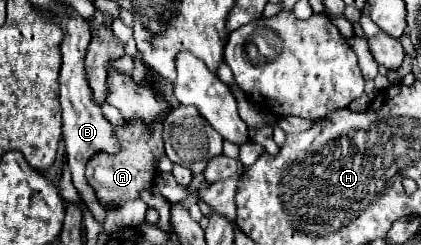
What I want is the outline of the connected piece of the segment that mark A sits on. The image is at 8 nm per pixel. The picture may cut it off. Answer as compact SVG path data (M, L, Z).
M127 123L123 127L115 127L115 133L119 133L119 141L123 145L119 155L107 155L99 153L87 163L87 183L95 189L99 203L107 201L129 201L129 199L139 199L141 189L149 189L155 179L155 159L165 155L163 149L163 137L161 137L161 123L153 125L147 129L141 123Z

